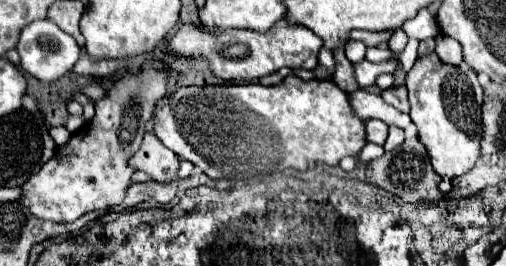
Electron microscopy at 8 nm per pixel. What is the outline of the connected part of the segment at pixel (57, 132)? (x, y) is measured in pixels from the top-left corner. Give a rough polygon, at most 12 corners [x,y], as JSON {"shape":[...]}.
{"shape":[[64,126],[51,127],[49,134],[57,146],[66,144],[71,134]]}

